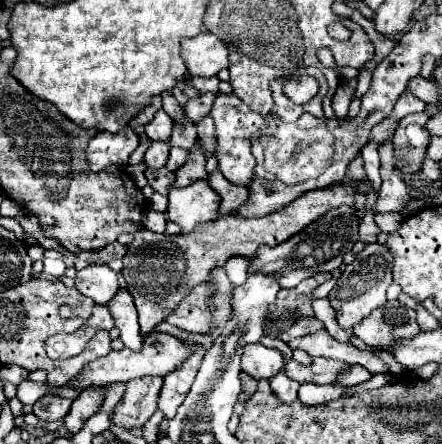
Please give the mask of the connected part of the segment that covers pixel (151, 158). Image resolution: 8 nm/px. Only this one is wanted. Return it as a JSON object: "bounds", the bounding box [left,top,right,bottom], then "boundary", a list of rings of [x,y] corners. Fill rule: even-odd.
{"bounds":[145,142,169,168],"boundary":[[[151,142],[147,154],[145,154],[145,162],[151,168],[163,168],[167,164],[169,158],[169,144],[165,142]]]}

